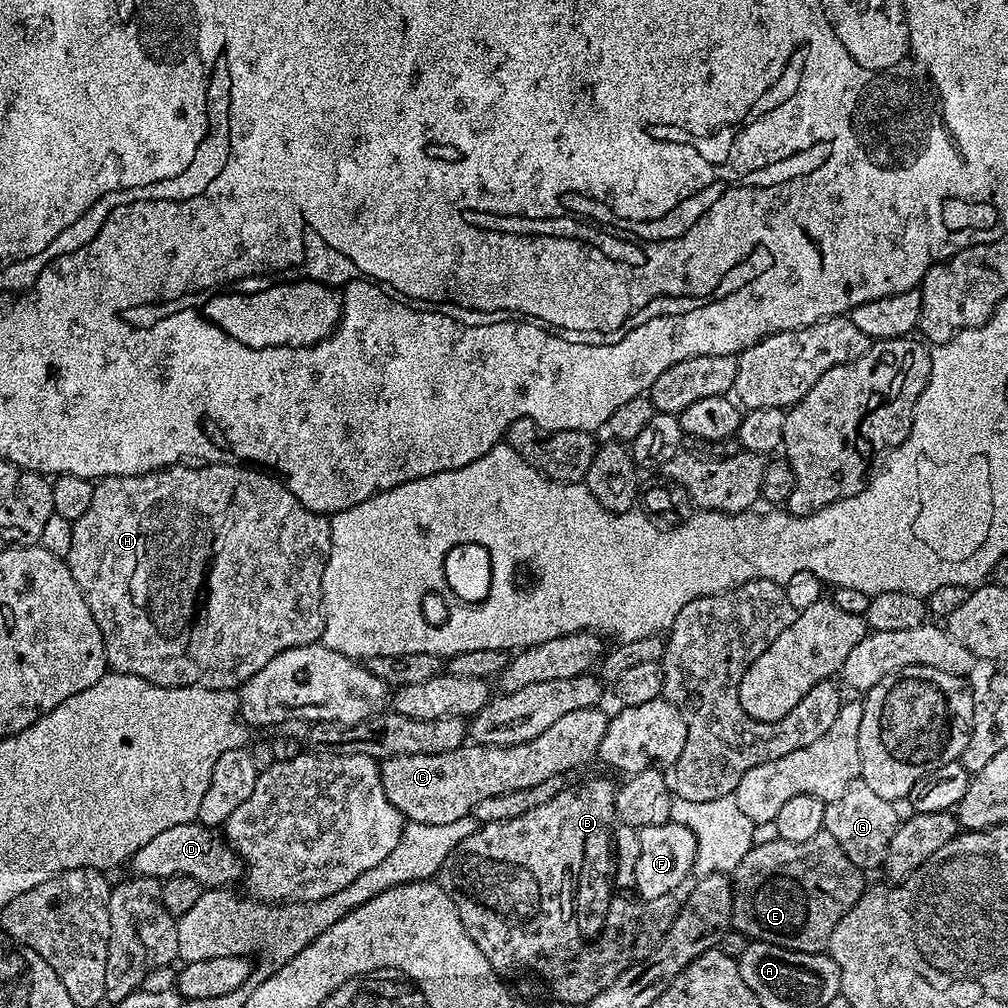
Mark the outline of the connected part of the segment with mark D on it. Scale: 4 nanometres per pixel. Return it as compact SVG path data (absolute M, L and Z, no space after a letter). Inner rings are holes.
M193 822L182 826L170 826L170 830L162 830L162 834L157 834L155 838L150 838L142 850L138 850L132 855L130 861L131 871L138 876L153 876L158 881L165 881L169 876L185 876L194 878L199 884L203 884L205 889L220 890L243 877L246 868L242 863L236 849L228 843L227 839L219 831L207 828L205 824Z

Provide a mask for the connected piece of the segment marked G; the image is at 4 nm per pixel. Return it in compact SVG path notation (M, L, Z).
M859 778L849 782L840 797L824 805L824 831L833 836L834 842L842 846L846 858L850 858L850 862L854 862L854 866L861 870L879 869L883 865L897 823L896 804L874 794L874 790L870 790L870 786L866 786L866 782Z

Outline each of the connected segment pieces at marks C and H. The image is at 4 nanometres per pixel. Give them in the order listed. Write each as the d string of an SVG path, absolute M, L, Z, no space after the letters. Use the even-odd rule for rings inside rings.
M597 706L563 714L562 718L551 723L537 737L518 745L468 742L442 754L389 756L380 764L382 790L386 790L386 798L390 798L390 804L404 815L405 821L434 826L442 826L446 822L458 822L458 818L471 816L472 808L478 806L482 798L494 798L494 794L506 794L514 790L526 790L530 786L538 786L538 782L546 782L546 778L564 776L571 768L582 767L587 760L595 761L610 719L609 713L604 713L602 709L603 707Z
M181 462L173 464L163 470L144 472L141 476L106 476L96 484L94 498L90 501L90 506L87 508L86 514L82 514L82 518L72 521L72 529L74 530L74 538L70 545L70 554L66 558L66 563L70 574L74 574L74 582L78 582L82 594L90 606L90 614L94 614L94 622L98 622L98 630L102 630L108 667L113 672L134 674L154 686L162 686L163 688L213 688L219 692L236 690L239 689L241 684L246 683L254 674L258 674L258 670L262 670L262 666L266 666L266 662L270 662L270 658L282 654L282 650L290 650L298 646L314 644L323 637L324 599L322 598L322 574L326 566L326 558L330 554L332 526L329 517L310 510L306 506L302 506L302 502L298 502L298 498L294 498L294 494L290 494L290 490L283 482L276 479L275 476L261 470L259 467L245 466L242 464L213 464L211 462L204 462L199 466L193 466L188 462Z

